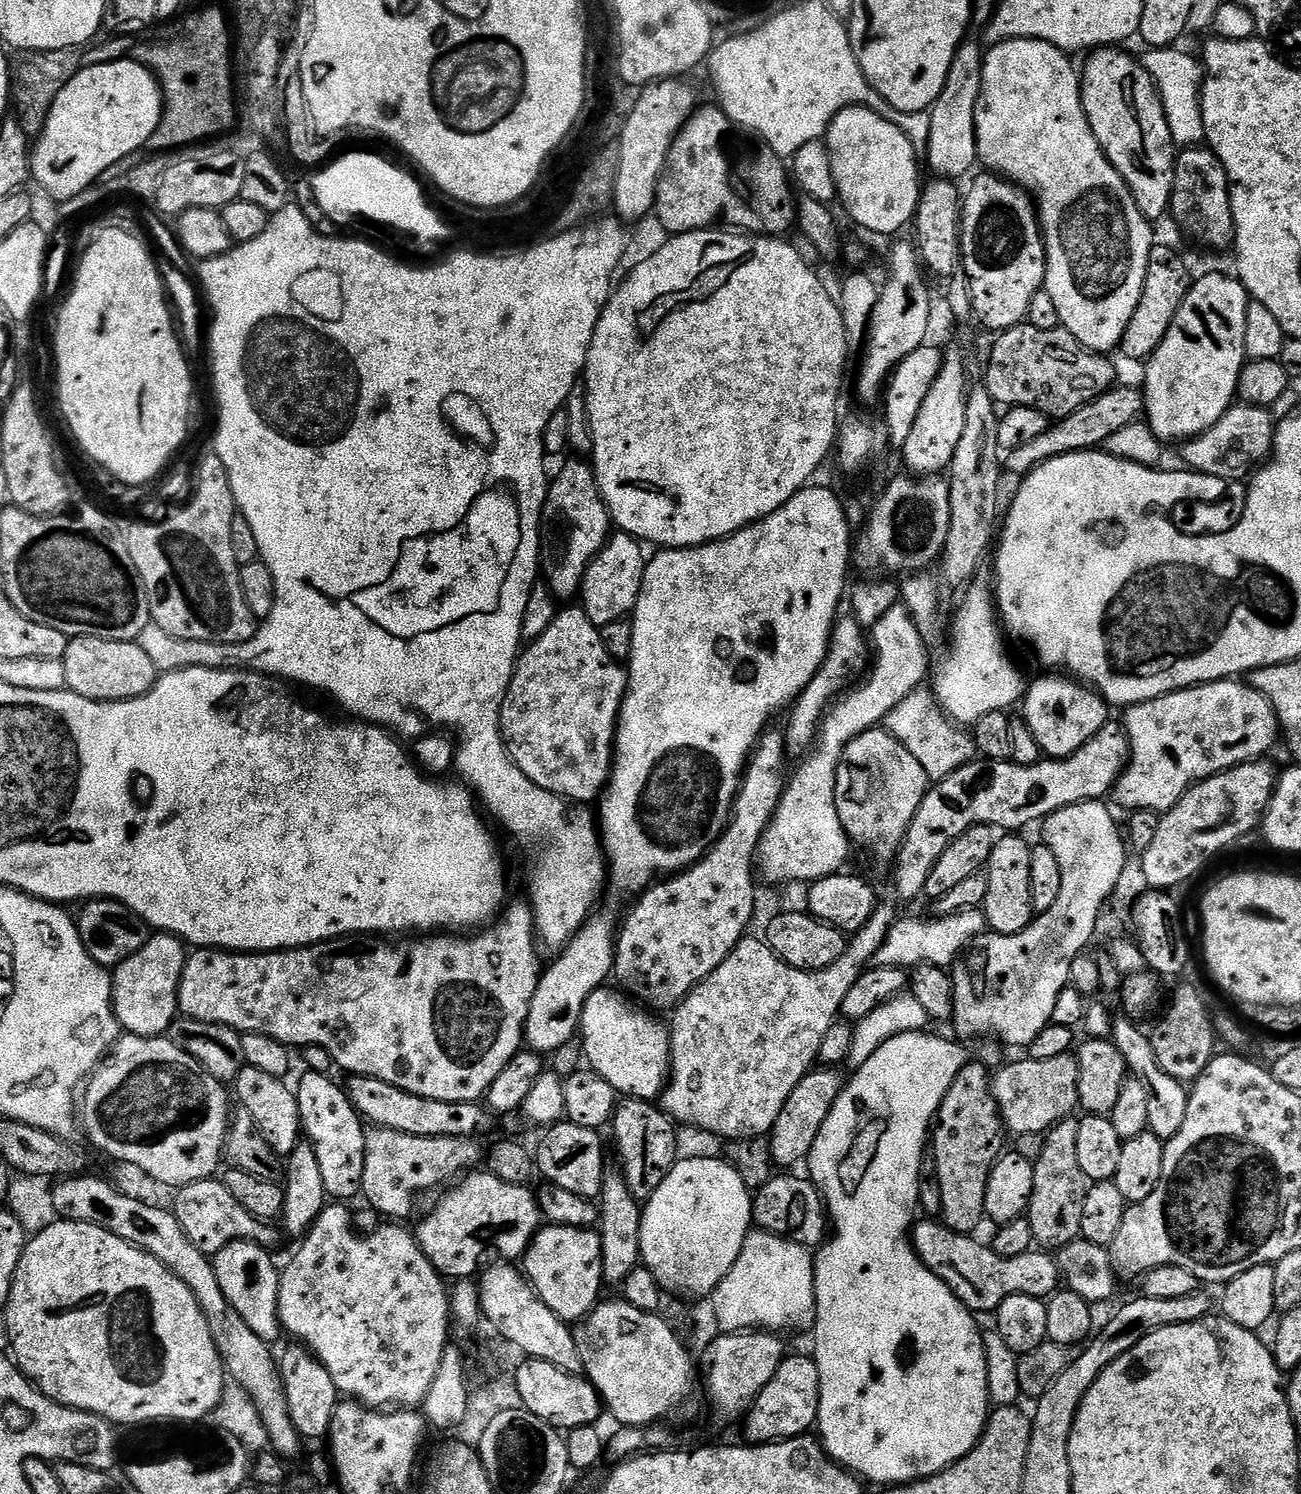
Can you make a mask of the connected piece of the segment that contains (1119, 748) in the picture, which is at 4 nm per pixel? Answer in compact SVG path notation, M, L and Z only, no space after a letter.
M1109 722L1102 726L1102 730L1098 730L1098 734L1094 738L1090 738L1090 742L1086 742L1079 750L1072 756L1065 756L1063 758L1041 758L1034 765L1016 765L1010 760L985 760L981 759L979 762L971 762L962 765L960 769L954 770L948 777L942 778L940 781L933 783L929 787L928 792L922 798L922 802L918 806L918 810L914 814L914 818L910 822L910 826L906 830L904 840L900 843L900 849L896 852L894 867L896 869L892 872L892 884L896 887L896 896L900 900L916 900L924 896L924 887L926 886L926 878L930 876L930 870L934 868L938 858L947 850L952 844L952 841L957 840L962 834L966 834L966 830L977 828L980 824L987 824L997 830L1024 830L1027 824L1043 821L1044 817L1054 814L1059 808L1065 808L1071 804L1085 804L1088 800L1097 802L1105 799L1104 795L1111 793L1116 786L1116 780L1123 772L1125 764L1128 762L1128 736L1119 723Z

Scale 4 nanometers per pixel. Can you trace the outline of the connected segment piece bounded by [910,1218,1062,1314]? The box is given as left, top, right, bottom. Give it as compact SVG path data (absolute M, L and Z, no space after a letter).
M932 1218L922 1220L910 1232L913 1251L973 1314L995 1313L997 1306L1011 1296L1033 1296L1044 1300L1061 1287L1057 1257L1047 1251L1033 1250L1014 1258L1002 1258L990 1246L983 1248L978 1241L972 1240L976 1238L971 1235L951 1232L945 1224Z

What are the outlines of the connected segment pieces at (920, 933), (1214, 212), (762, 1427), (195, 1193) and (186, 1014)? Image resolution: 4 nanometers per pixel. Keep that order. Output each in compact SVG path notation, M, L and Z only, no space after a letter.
M980 908L962 910L958 914L927 918L928 920L915 920L908 916L897 919L890 926L886 940L878 950L874 959L875 966L894 966L911 970L920 964L929 964L939 968L948 968L955 965L962 953L978 936L985 935L986 921Z
M1207 146L1185 148L1177 155L1170 194L1170 216L1196 244L1220 252L1233 247L1236 231L1228 201L1228 179L1222 162Z
M785 1355L774 1378L766 1382L762 1394L746 1413L748 1429L744 1436L749 1445L775 1444L777 1440L789 1440L805 1435L816 1423L816 1411L820 1401L820 1375L815 1359L808 1356Z
M223 1179L199 1180L179 1189L175 1193L176 1201L170 1204L170 1210L178 1218L178 1226L186 1230L186 1238L202 1250L210 1258L218 1253L230 1242L235 1240L253 1240L256 1244L272 1246L276 1240L276 1232L265 1221L254 1218L250 1210L245 1210L239 1202L234 1202L234 1194L226 1190Z
M527 903L512 904L500 915L475 934L424 934L419 938L396 938L391 944L388 938L341 938L325 940L323 944L312 944L309 948L290 948L283 952L225 952L214 948L202 948L185 959L178 1002L181 1017L198 1022L214 1022L230 1026L238 1033L253 1032L266 1034L278 1042L289 1046L313 1044L326 1050L337 1069L345 1068L345 1073L353 1076L374 1078L378 1082L390 1082L398 1090L418 1094L422 1098L434 1098L438 1102L483 1101L490 1088L490 1082L506 1070L510 1058L522 1051L523 1031L528 1021L530 1002L540 981L542 964L536 961L538 937L532 923L532 909Z

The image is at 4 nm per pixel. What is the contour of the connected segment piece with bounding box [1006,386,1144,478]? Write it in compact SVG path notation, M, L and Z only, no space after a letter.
M1113 386L1094 398L1089 404L1083 404L1074 414L1057 419L1039 438L1026 442L1026 446L1018 446L1007 453L1008 466L1006 468L1023 478L1033 472L1040 464L1046 463L1050 458L1058 458L1062 454L1071 452L1086 452L1099 449L1107 445L1110 434L1118 434L1122 426L1130 426L1141 419L1144 410L1144 398L1139 387L1120 388Z

